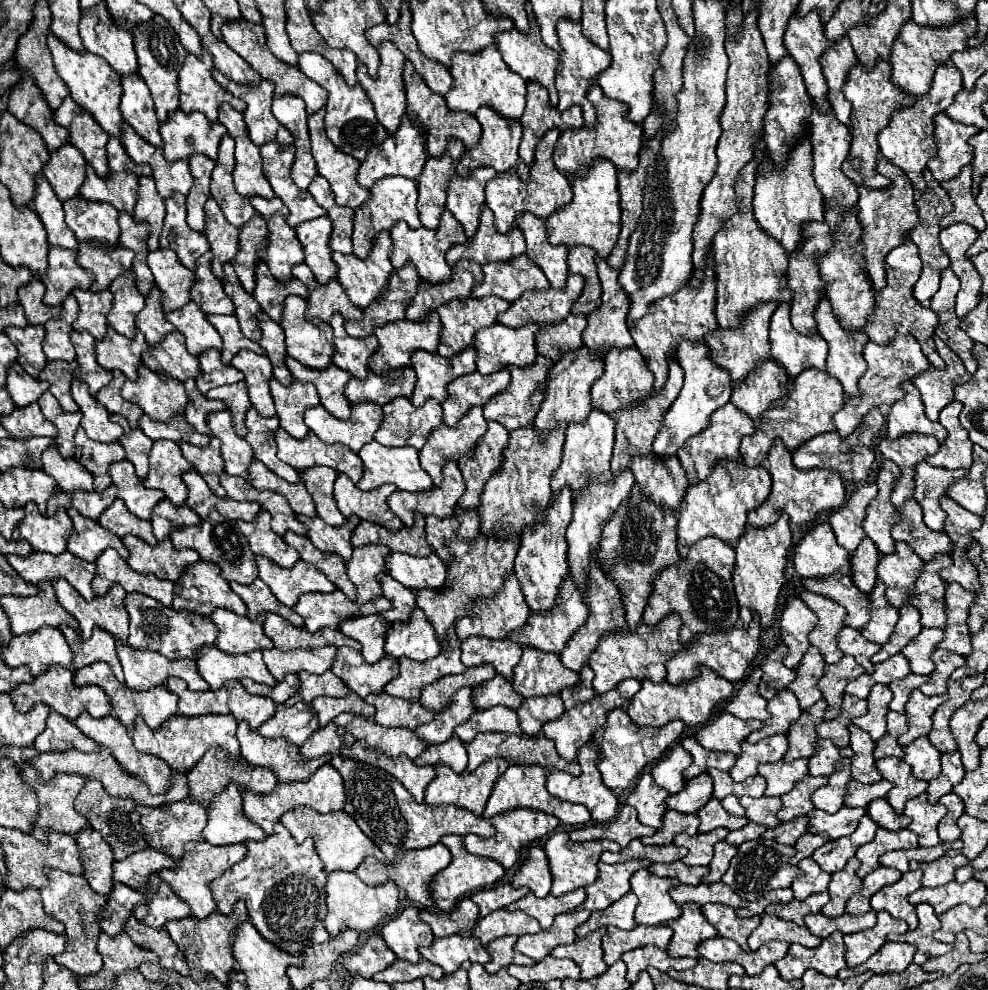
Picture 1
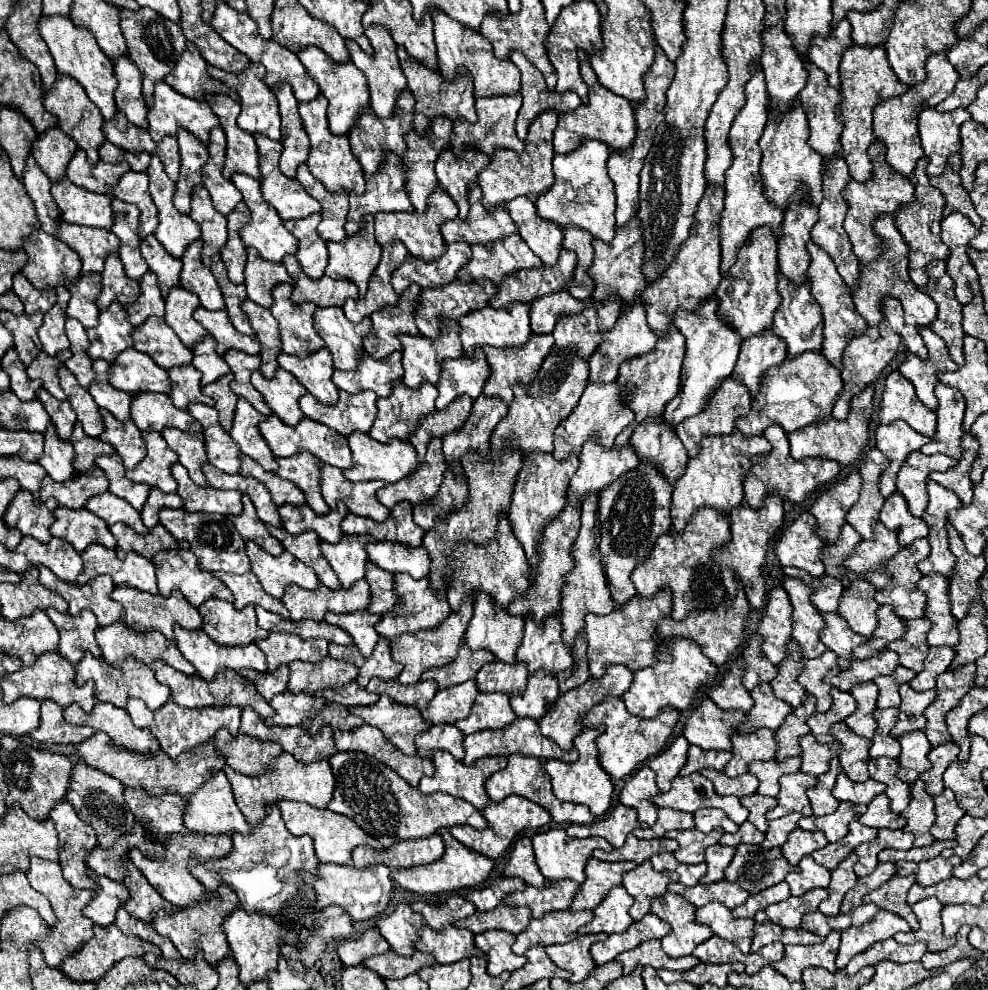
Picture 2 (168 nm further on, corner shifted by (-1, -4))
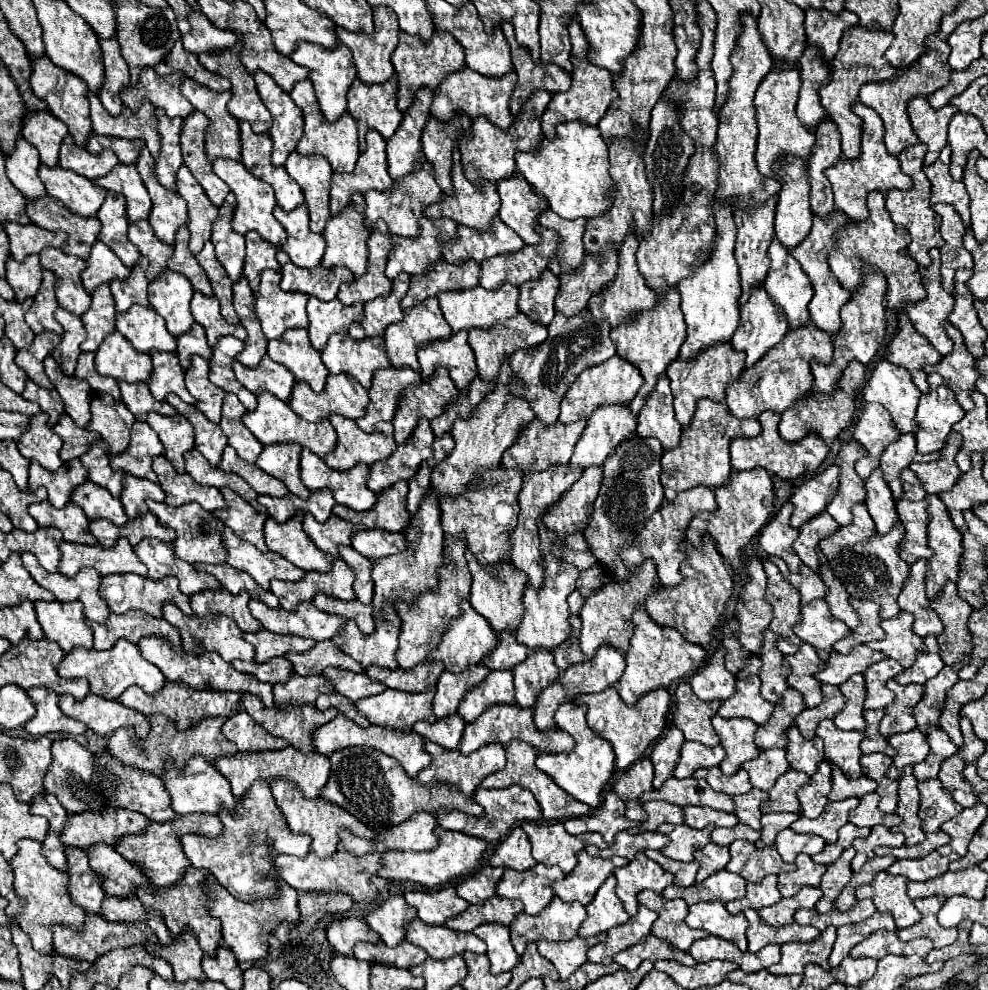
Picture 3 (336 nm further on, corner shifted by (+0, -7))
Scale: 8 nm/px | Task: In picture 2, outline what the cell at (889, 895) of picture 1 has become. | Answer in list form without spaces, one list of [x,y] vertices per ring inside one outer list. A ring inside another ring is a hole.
[[[915,875],[889,879],[887,883],[883,883],[883,887],[879,887],[877,891],[865,895],[863,901],[865,903],[875,903],[879,909],[887,909],[887,911],[903,917],[911,925],[911,929],[917,931],[919,929],[919,921],[917,921],[915,913],[911,911],[911,907],[905,901],[905,897],[907,897],[907,893],[909,893],[913,883],[915,883]]]

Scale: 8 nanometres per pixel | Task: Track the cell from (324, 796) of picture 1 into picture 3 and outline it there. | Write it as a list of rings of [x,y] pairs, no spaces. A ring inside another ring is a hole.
[[[294,746],[282,748],[282,750],[264,750],[264,752],[236,752],[232,756],[222,756],[218,760],[214,760],[214,766],[228,778],[230,786],[232,786],[232,794],[236,798],[240,798],[240,794],[244,794],[254,780],[264,778],[264,780],[272,780],[272,778],[288,778],[292,782],[298,784],[298,788],[308,796],[308,798],[316,798],[320,788],[326,784],[326,778],[330,774],[330,760],[324,754],[312,752],[306,754]]]

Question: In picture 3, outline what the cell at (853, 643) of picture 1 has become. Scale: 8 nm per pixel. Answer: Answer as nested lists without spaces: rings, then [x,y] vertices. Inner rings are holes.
[[[816,598],[816,600],[808,602],[806,606],[802,606],[800,614],[802,614],[802,620],[800,620],[800,624],[794,626],[794,632],[802,642],[812,644],[822,660],[830,654],[832,644],[836,640],[850,634],[848,626],[844,622],[838,622],[830,614],[830,610],[822,598]]]

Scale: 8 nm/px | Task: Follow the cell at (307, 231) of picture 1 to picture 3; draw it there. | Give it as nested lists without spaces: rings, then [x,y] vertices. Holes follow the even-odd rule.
[[[280,206],[274,208],[276,220],[286,228],[286,242],[282,250],[290,256],[290,260],[300,268],[314,268],[320,266],[326,240],[322,234],[314,234],[308,228],[308,210],[306,206],[298,206],[290,212],[284,212]]]

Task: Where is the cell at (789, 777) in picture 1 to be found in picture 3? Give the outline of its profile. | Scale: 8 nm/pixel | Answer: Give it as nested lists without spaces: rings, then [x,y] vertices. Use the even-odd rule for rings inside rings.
[[[784,748],[760,750],[760,754],[756,758],[744,762],[742,766],[750,774],[750,784],[760,790],[770,790],[770,786],[774,786],[776,778],[782,776],[786,770],[790,770]]]

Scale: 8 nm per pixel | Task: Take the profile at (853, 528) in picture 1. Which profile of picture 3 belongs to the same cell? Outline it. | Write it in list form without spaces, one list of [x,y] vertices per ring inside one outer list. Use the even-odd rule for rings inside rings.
[[[828,466],[816,476],[808,478],[804,484],[796,486],[790,502],[794,504],[794,512],[790,516],[790,526],[800,528],[802,522],[810,520],[814,514],[826,510],[826,502],[834,498],[838,492],[838,466]]]

